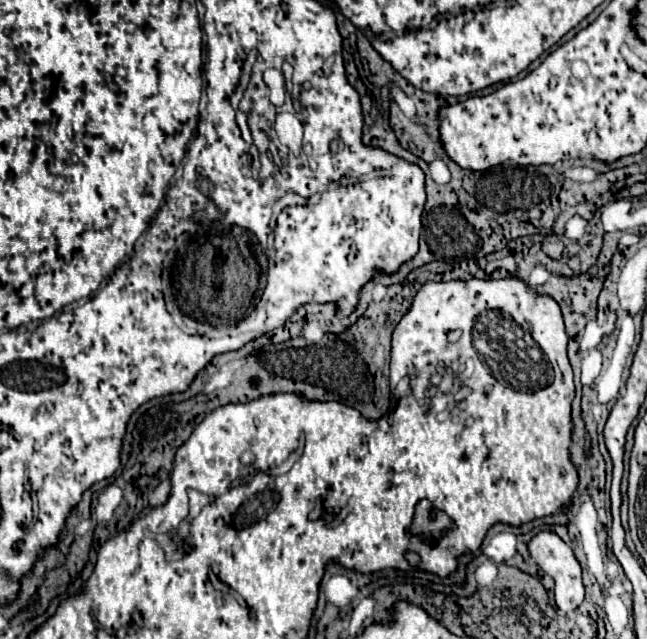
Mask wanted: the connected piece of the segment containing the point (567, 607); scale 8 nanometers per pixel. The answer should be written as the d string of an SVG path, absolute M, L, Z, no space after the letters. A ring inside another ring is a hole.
M539 532L529 542L531 558L555 580L559 596L555 596L561 612L573 612L585 598L585 586L581 580L581 566L573 550L551 532Z

